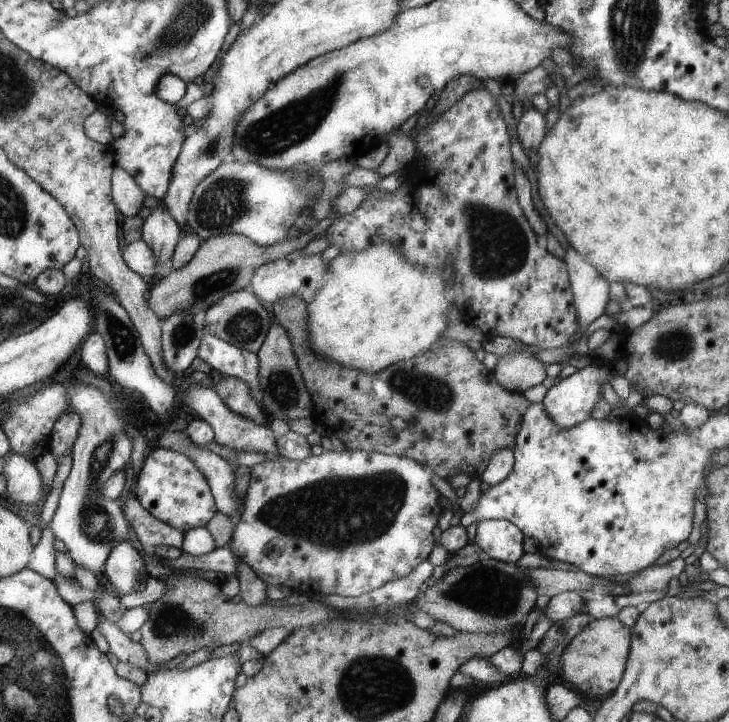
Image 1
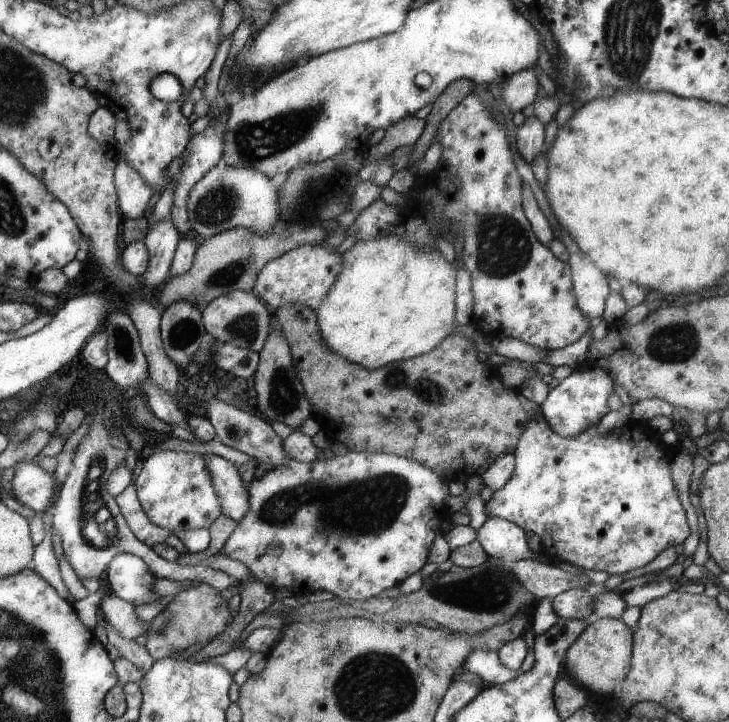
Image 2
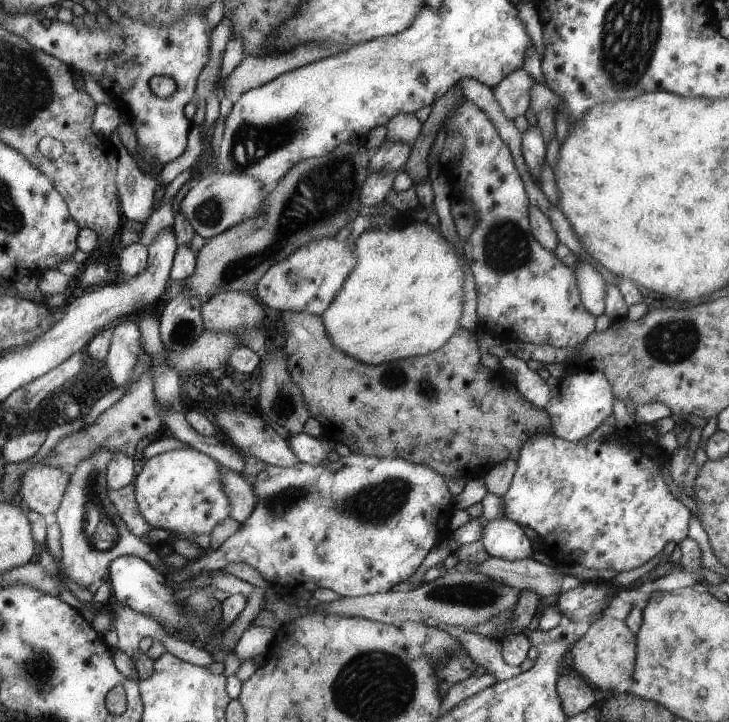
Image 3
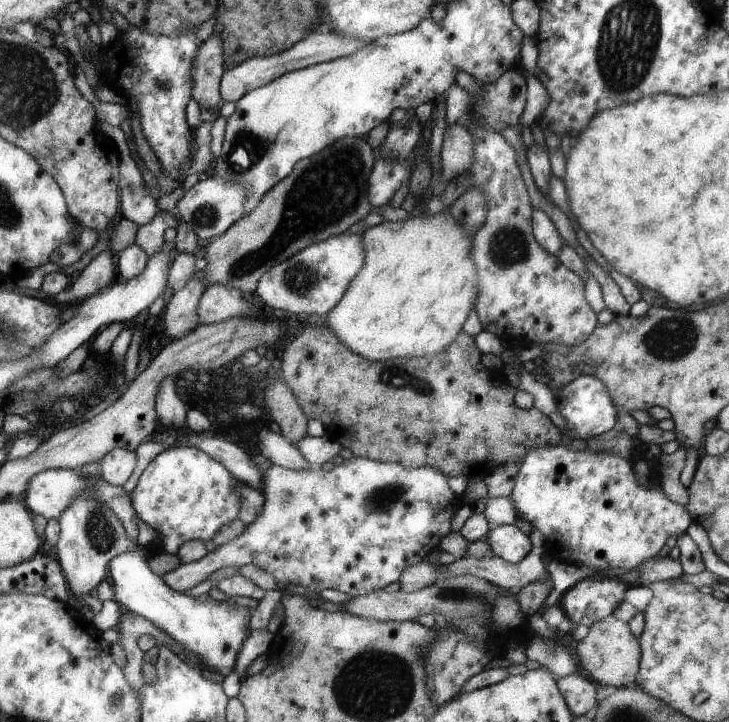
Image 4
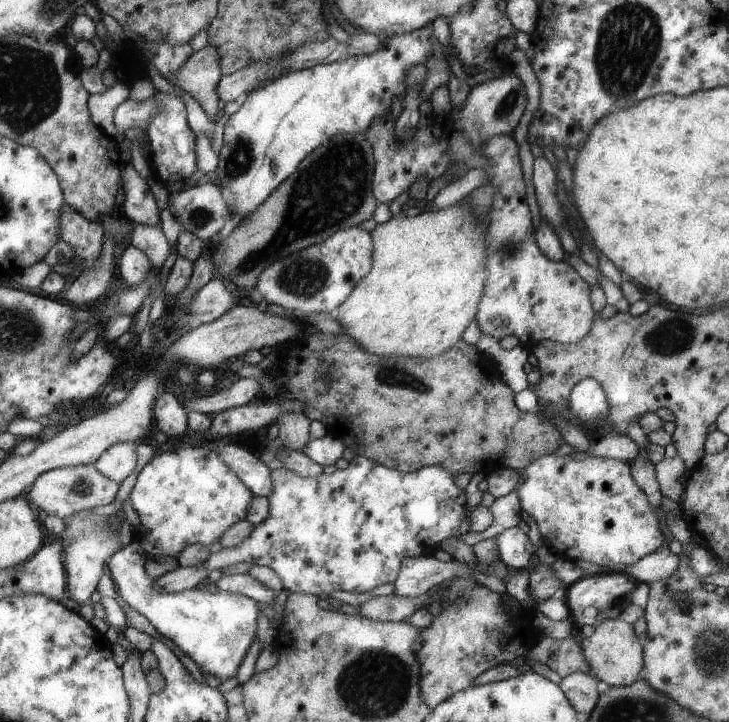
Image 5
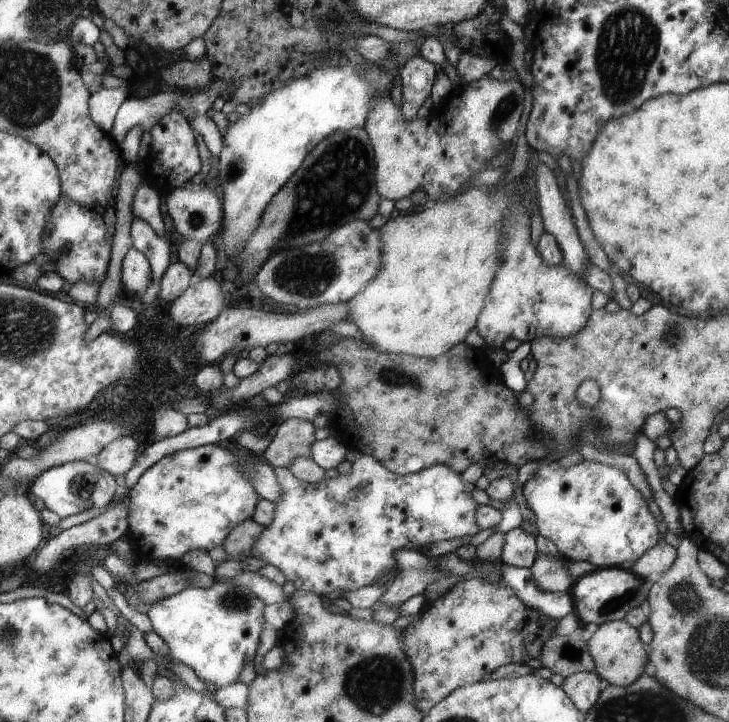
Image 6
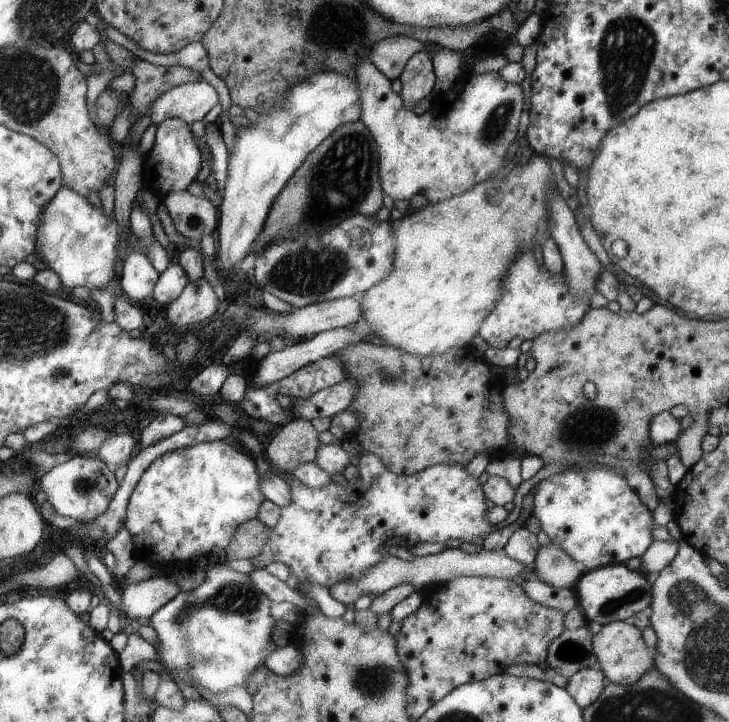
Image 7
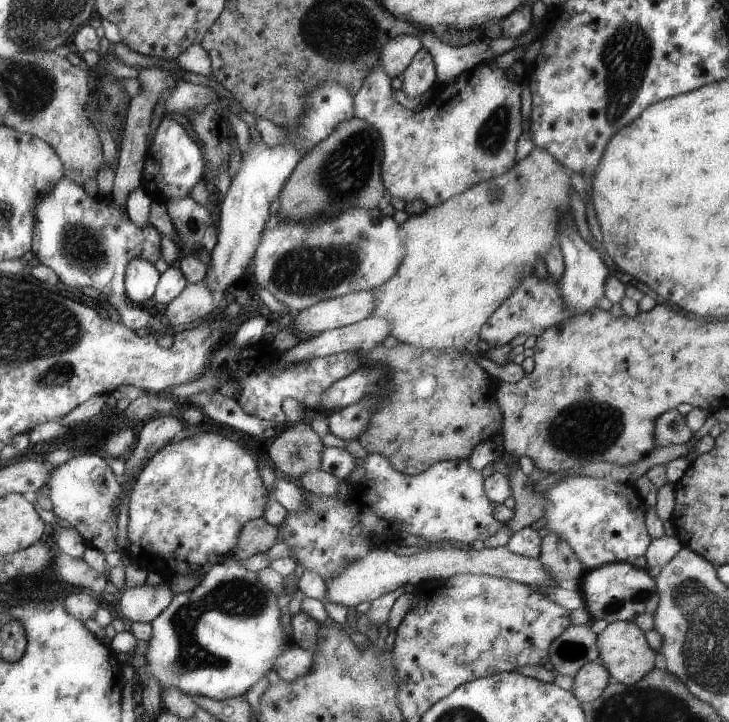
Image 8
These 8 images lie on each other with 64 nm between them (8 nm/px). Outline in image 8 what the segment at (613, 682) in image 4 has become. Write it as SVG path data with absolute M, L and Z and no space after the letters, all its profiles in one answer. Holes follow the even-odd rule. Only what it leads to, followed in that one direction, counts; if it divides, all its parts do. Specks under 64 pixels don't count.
M632 620L609 623L602 632L596 635L596 646L600 654L599 659L603 662L610 678L614 678L621 684L637 683L654 669L655 652L648 644L645 633Z

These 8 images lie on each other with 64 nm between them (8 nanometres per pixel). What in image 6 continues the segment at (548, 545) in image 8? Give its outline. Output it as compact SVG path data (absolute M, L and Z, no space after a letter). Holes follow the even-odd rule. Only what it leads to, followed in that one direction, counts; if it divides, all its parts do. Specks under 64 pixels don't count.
M539 553L529 570L532 579L545 592L565 592L573 586L576 578L570 577L567 571L568 560L558 560L548 554Z

